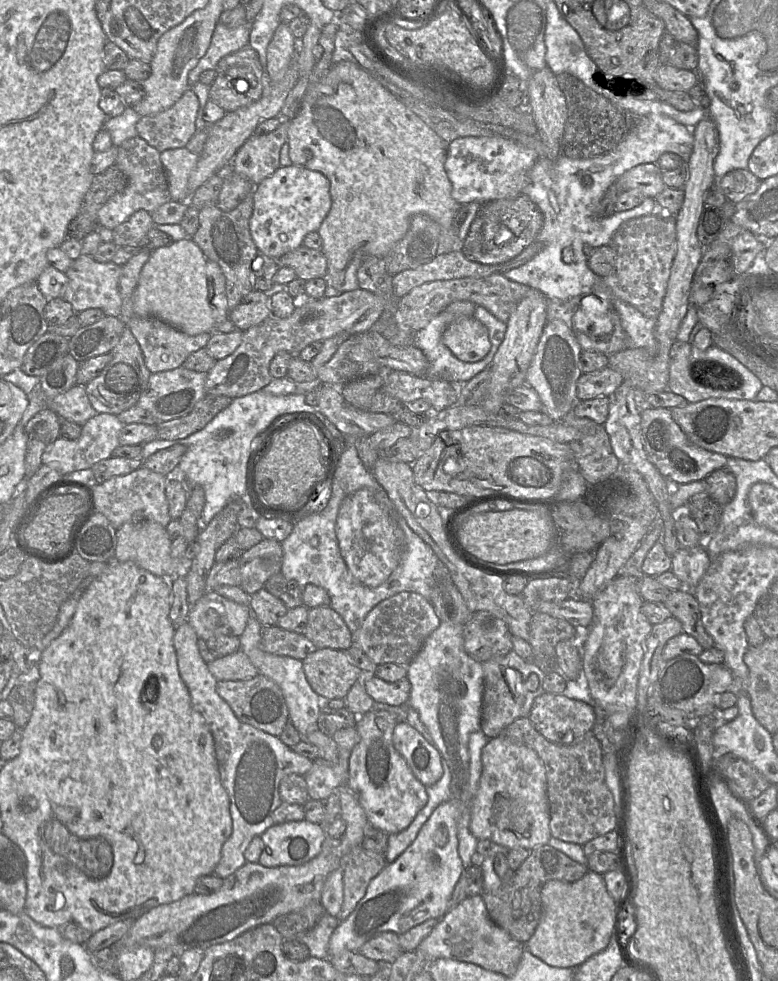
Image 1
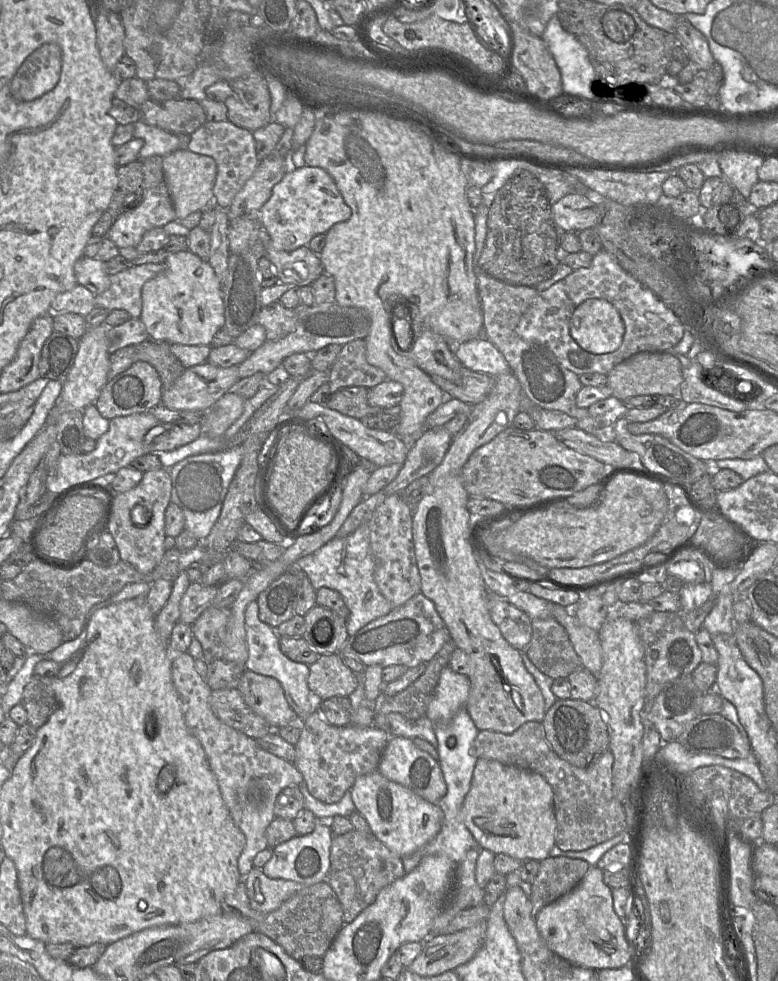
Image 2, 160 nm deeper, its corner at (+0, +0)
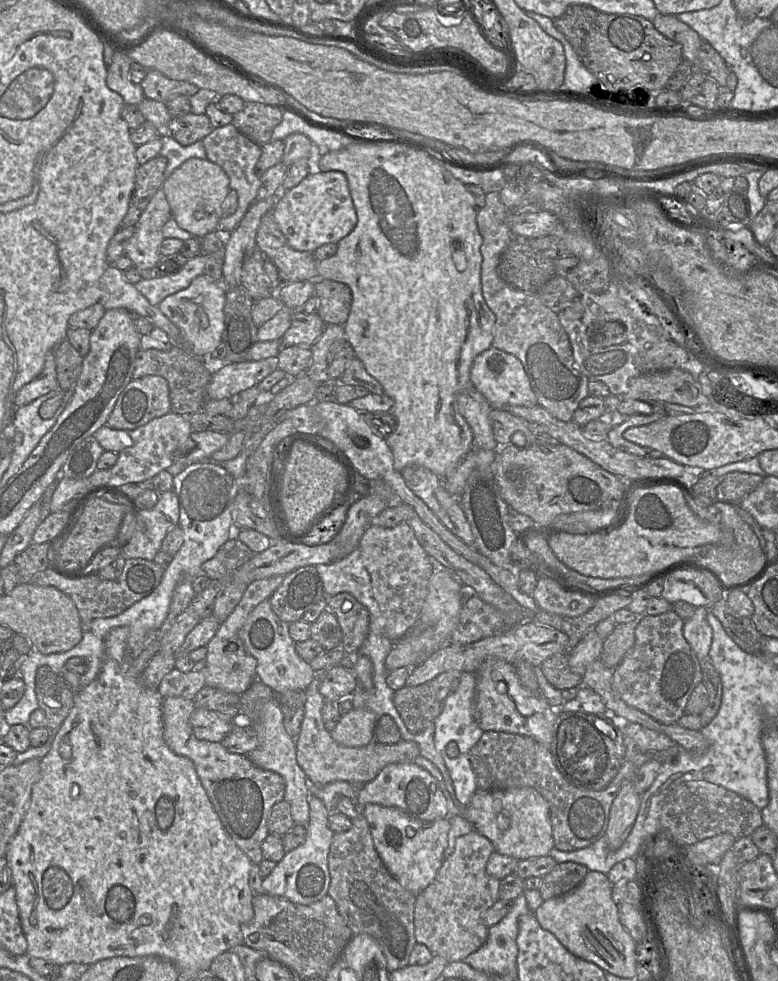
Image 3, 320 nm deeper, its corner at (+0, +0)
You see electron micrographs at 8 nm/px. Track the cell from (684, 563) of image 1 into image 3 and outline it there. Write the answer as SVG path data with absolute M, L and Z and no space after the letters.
M705 606L695 608L693 616L684 622L683 633L697 658L701 660L709 655L712 644L712 627L708 623L707 614L710 609Z

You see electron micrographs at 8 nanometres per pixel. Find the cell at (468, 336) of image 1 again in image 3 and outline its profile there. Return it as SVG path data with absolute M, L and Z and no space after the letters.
M493 346L478 354L470 368L472 385L484 396L493 409L507 409L510 406L533 407L538 405L529 379L521 362L512 354Z

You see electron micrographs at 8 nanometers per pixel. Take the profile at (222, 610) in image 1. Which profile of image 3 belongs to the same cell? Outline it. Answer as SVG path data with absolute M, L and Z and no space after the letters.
M174 668L163 677L157 689L164 698L194 699L205 683L204 671L181 672Z

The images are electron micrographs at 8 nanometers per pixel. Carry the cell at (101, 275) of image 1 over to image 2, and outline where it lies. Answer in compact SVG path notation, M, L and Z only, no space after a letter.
M164 263L133 265L110 275L110 286L102 294L95 295L96 307L108 310L125 310L133 319L140 319L142 312L142 288L144 284L162 273Z

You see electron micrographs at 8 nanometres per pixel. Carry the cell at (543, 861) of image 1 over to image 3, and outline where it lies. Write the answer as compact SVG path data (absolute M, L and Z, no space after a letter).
M558 863L548 874L542 877L539 892L544 901L571 892L579 886L589 869L579 863Z

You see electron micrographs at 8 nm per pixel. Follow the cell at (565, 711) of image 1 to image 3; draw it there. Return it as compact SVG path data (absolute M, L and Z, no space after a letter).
M559 712L550 746L554 762L572 785L586 790L604 790L625 761L627 749L621 729L604 713Z

